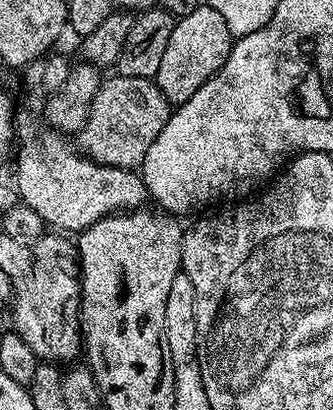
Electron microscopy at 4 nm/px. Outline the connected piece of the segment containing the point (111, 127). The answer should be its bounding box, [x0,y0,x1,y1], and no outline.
[75,74,170,170]

